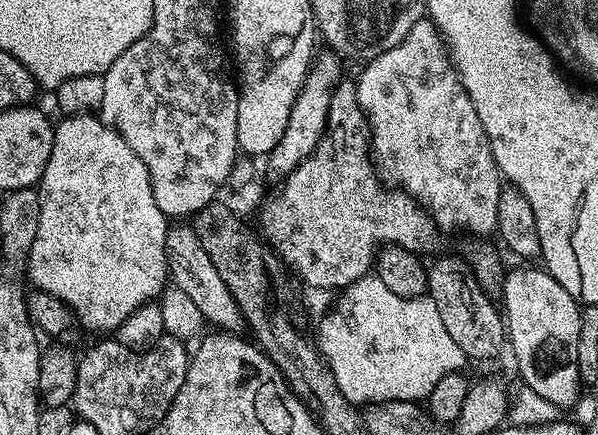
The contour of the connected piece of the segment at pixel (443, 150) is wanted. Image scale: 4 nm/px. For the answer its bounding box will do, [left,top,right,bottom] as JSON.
[356,17,504,237]

